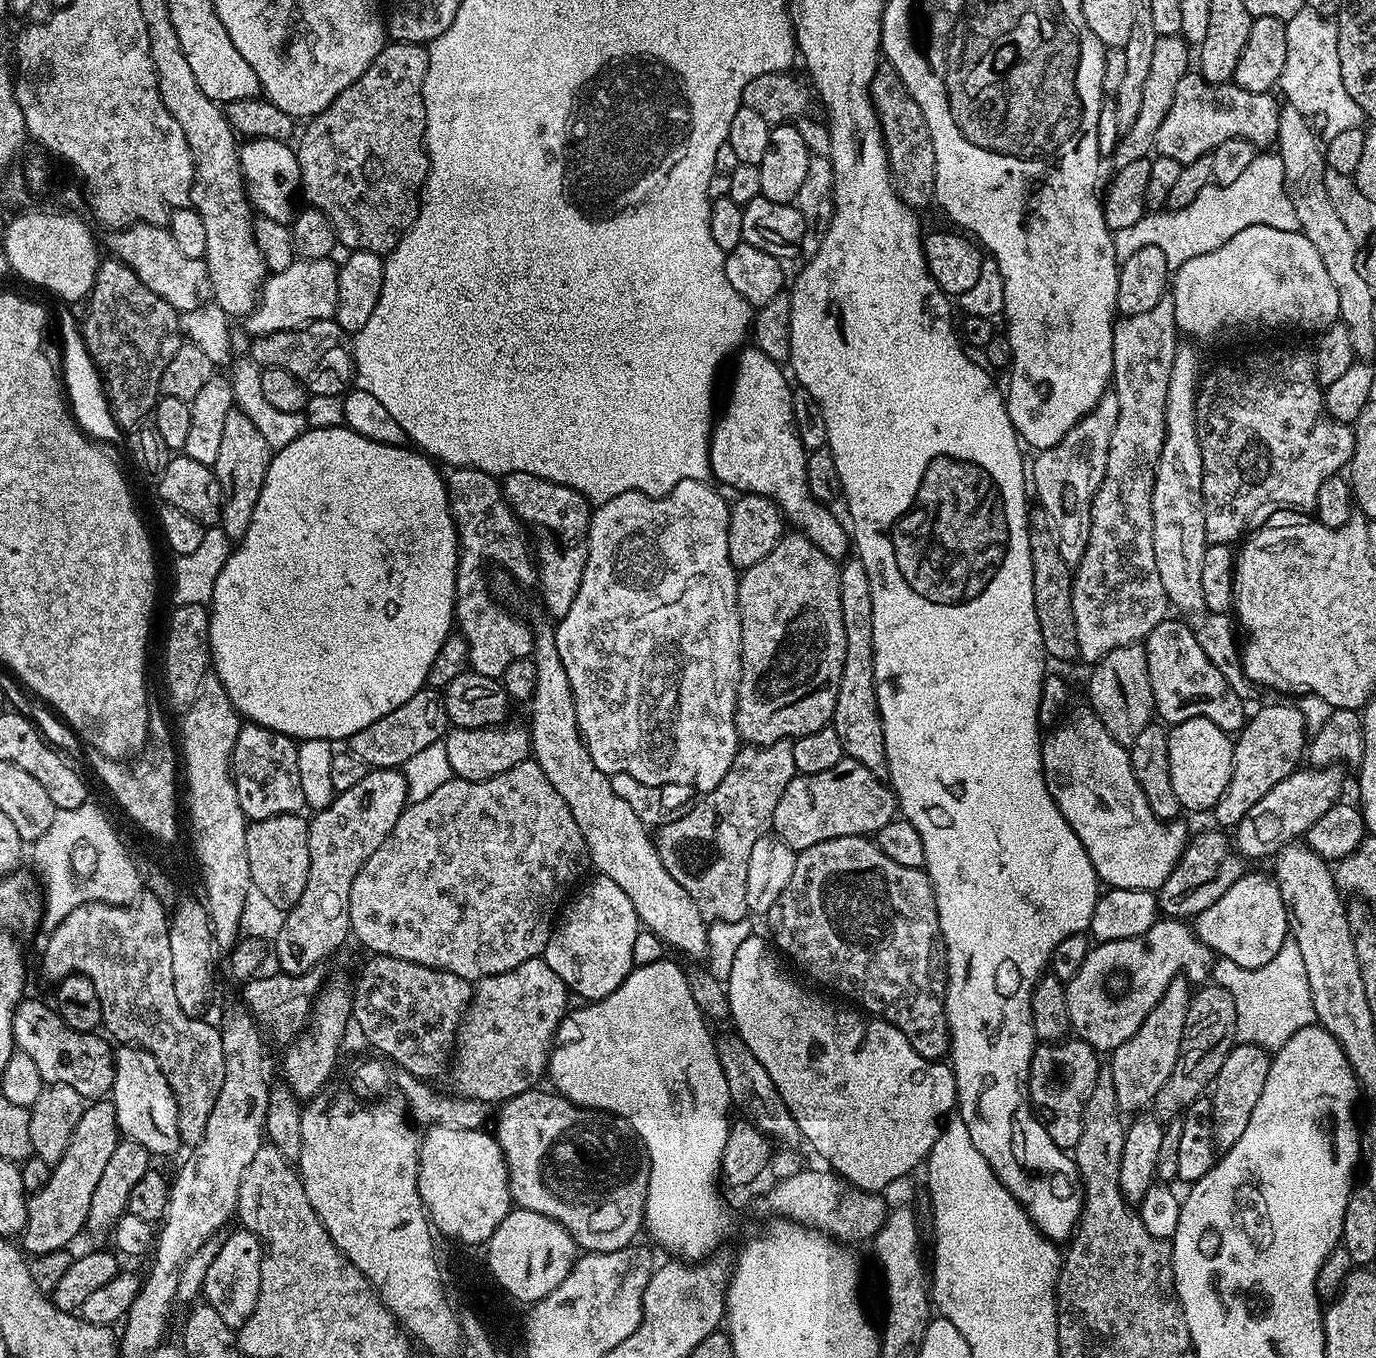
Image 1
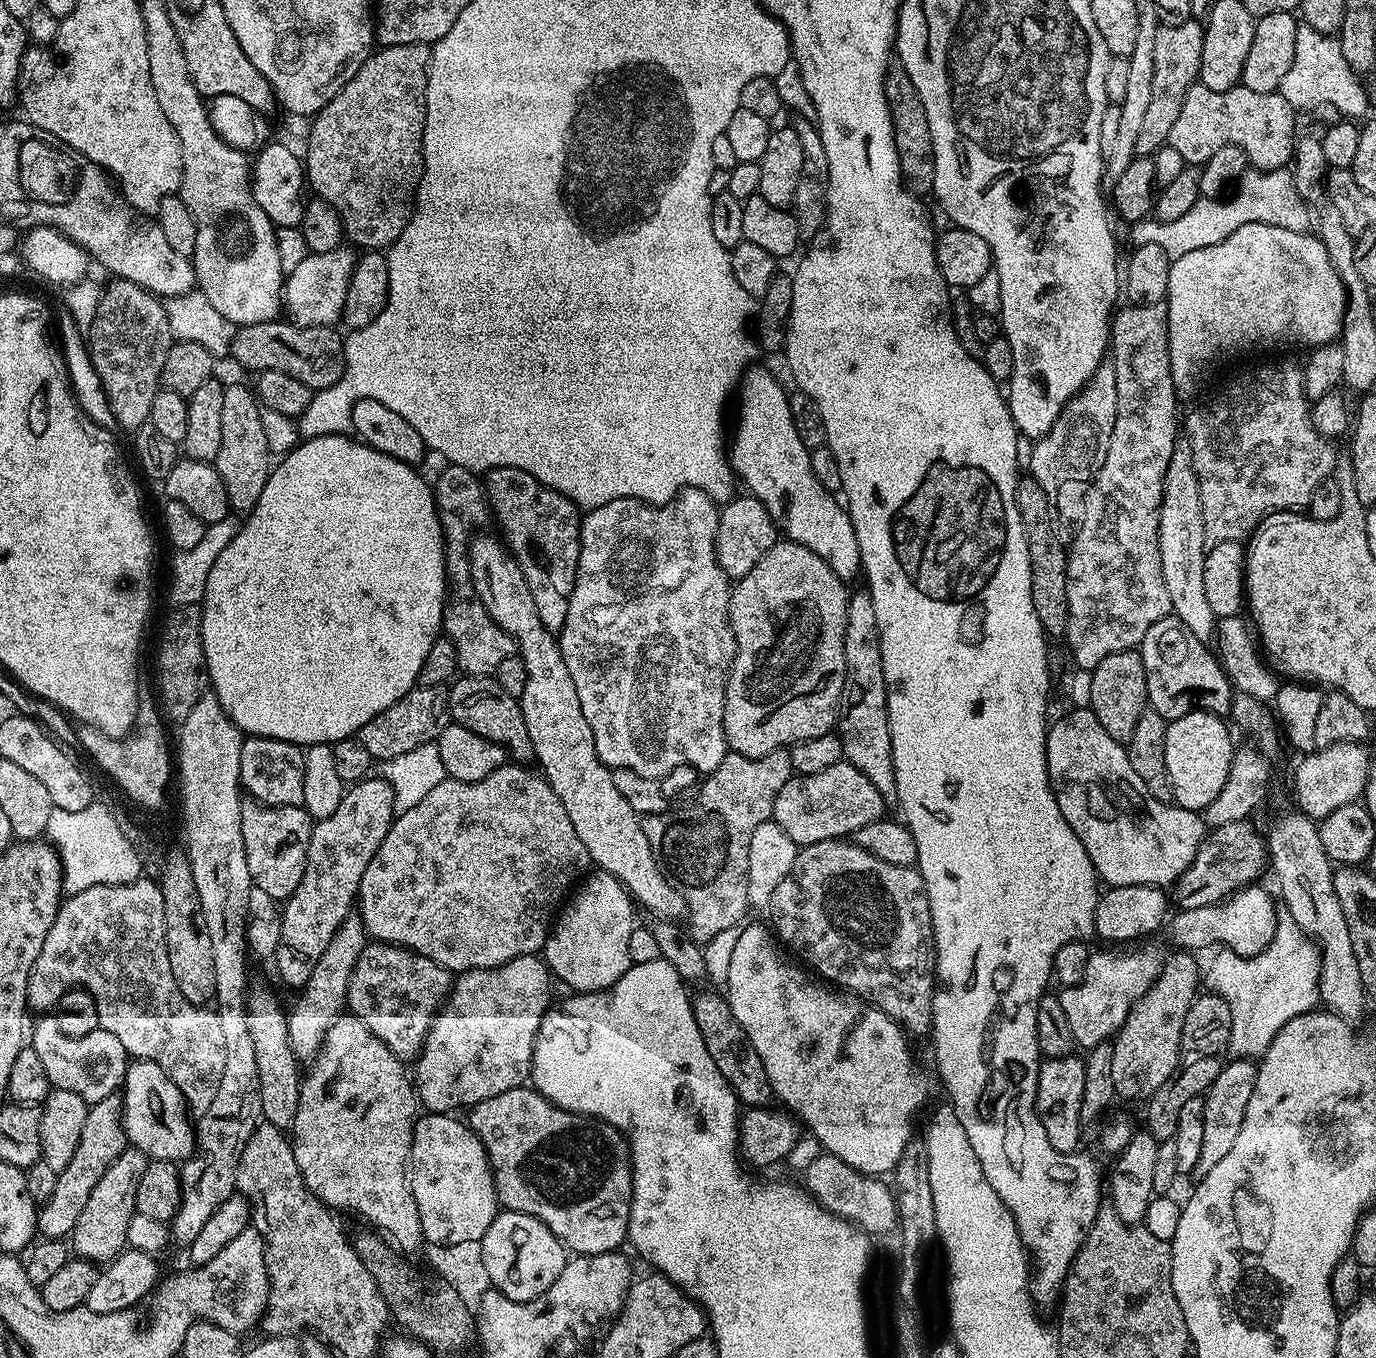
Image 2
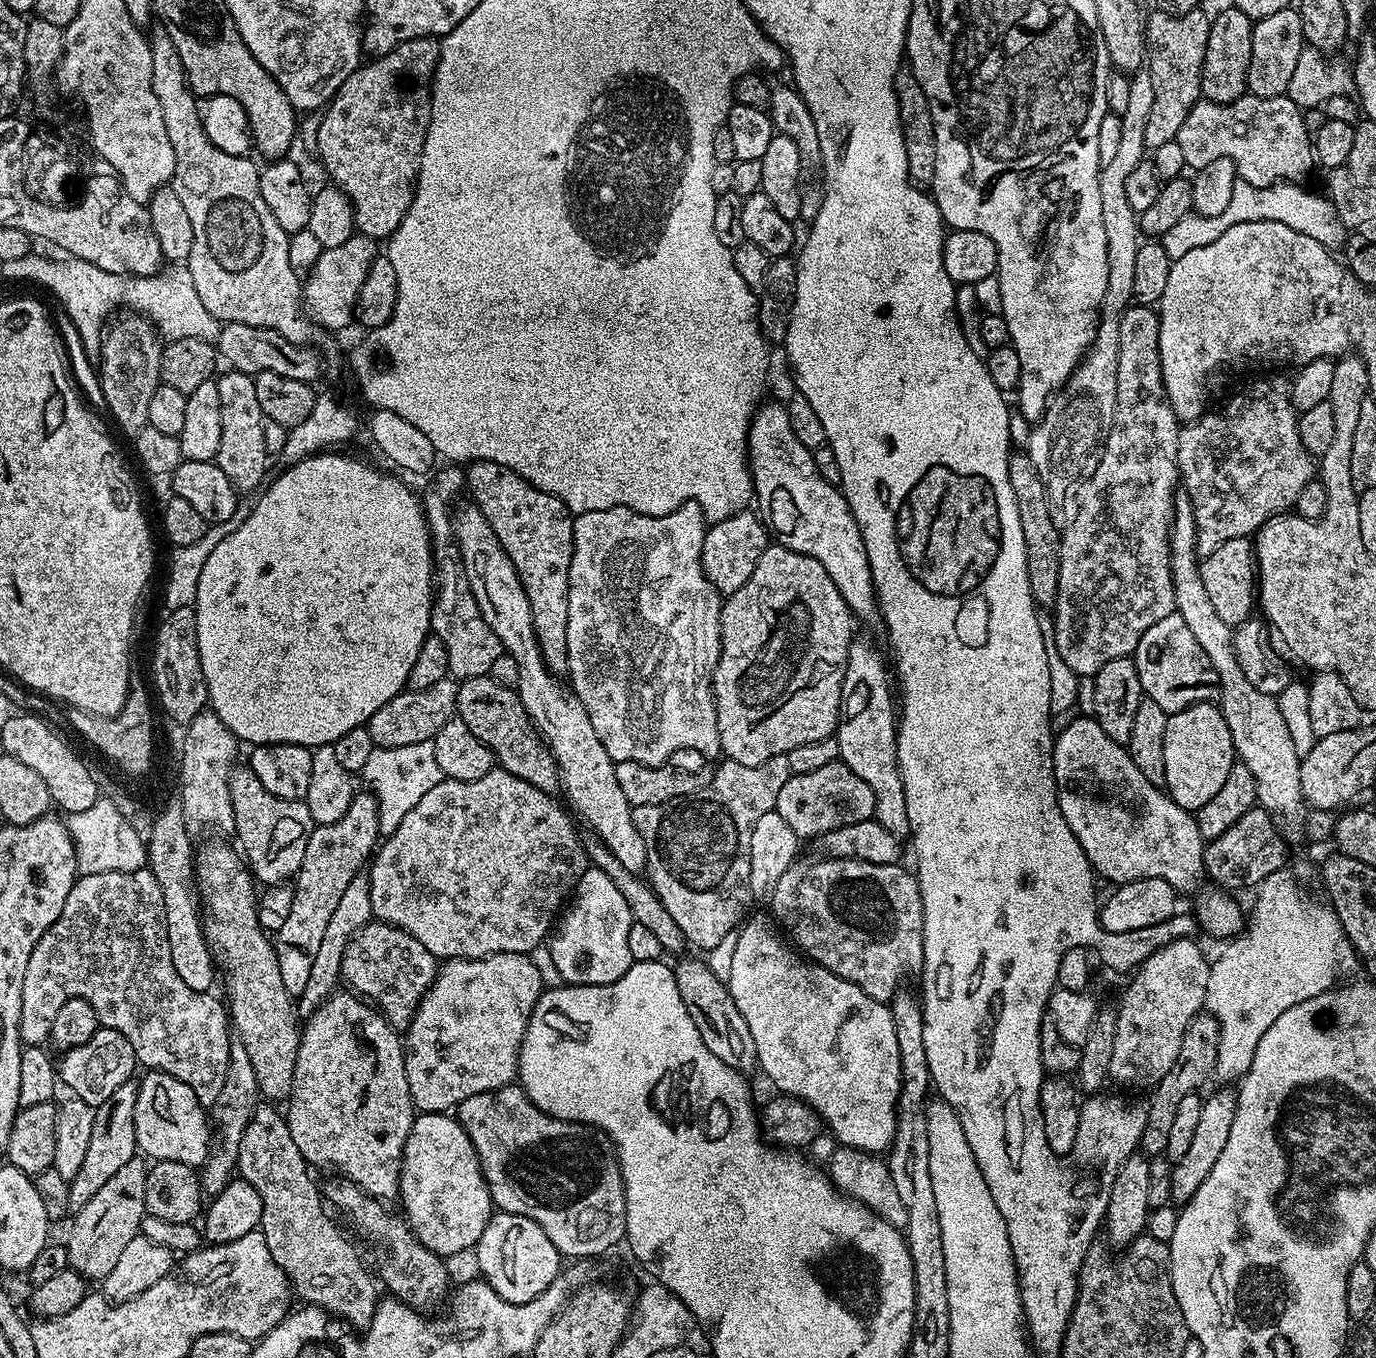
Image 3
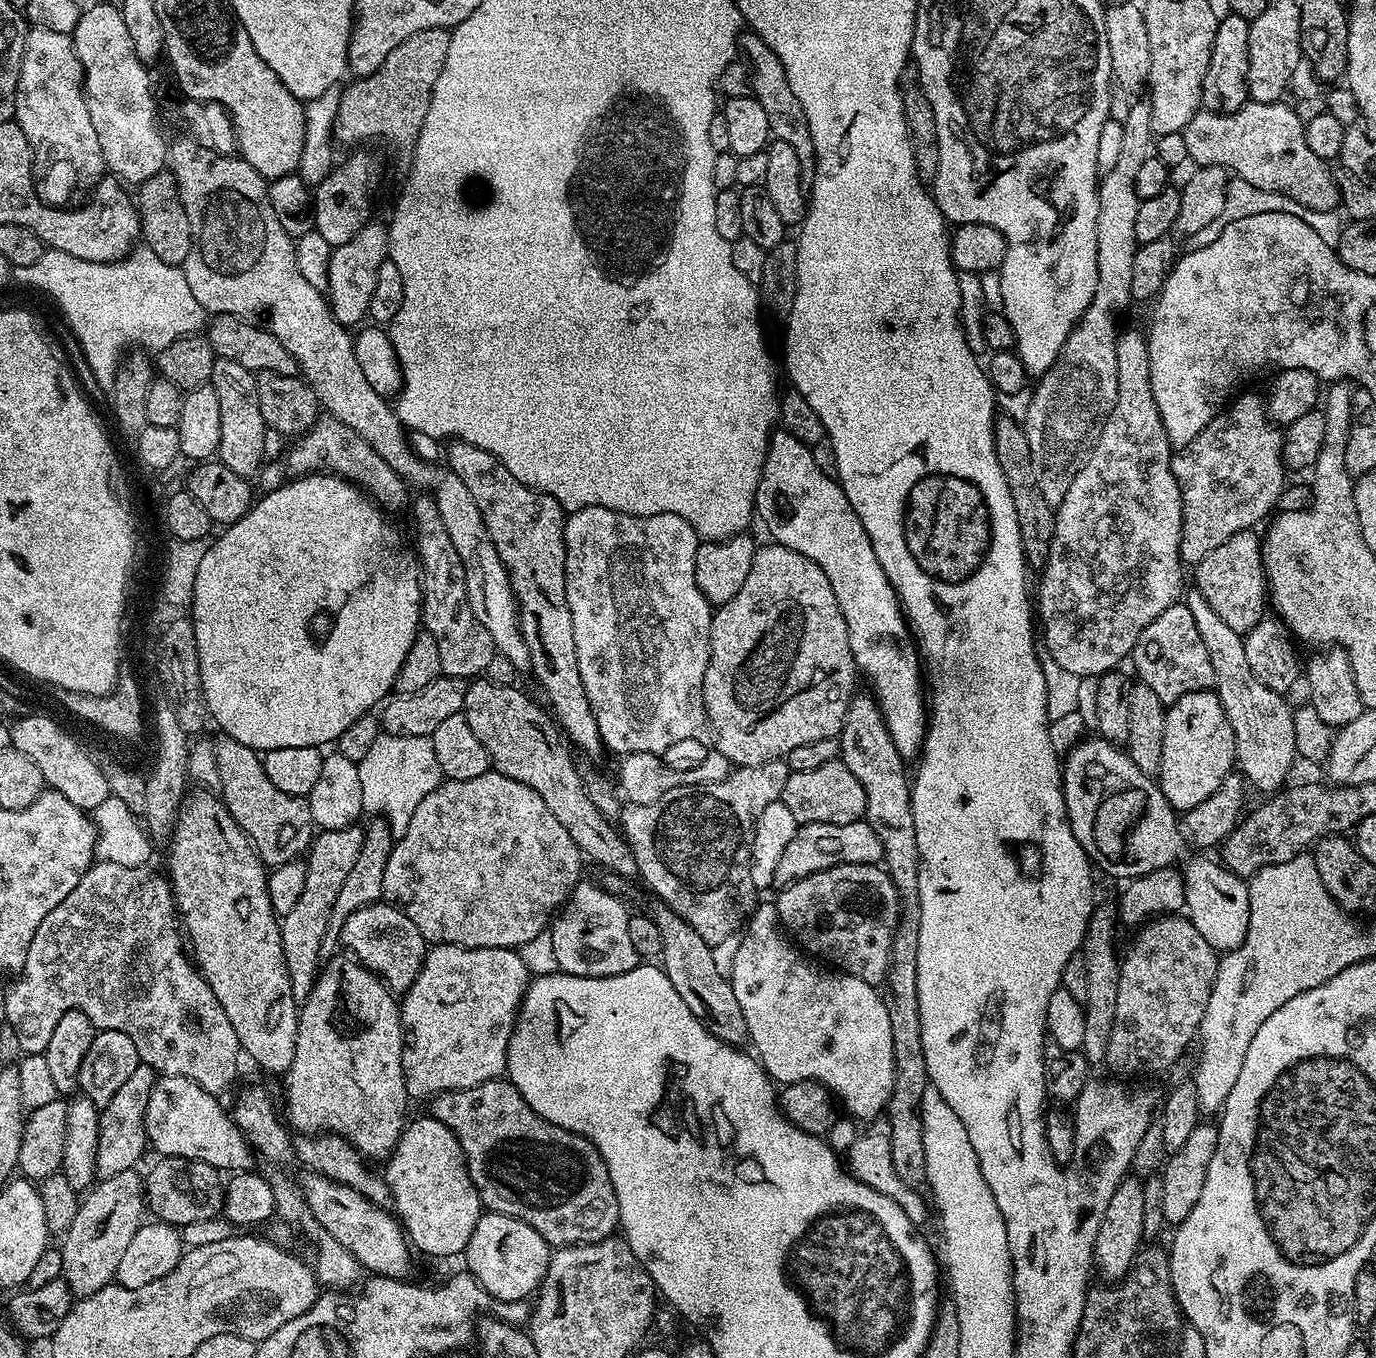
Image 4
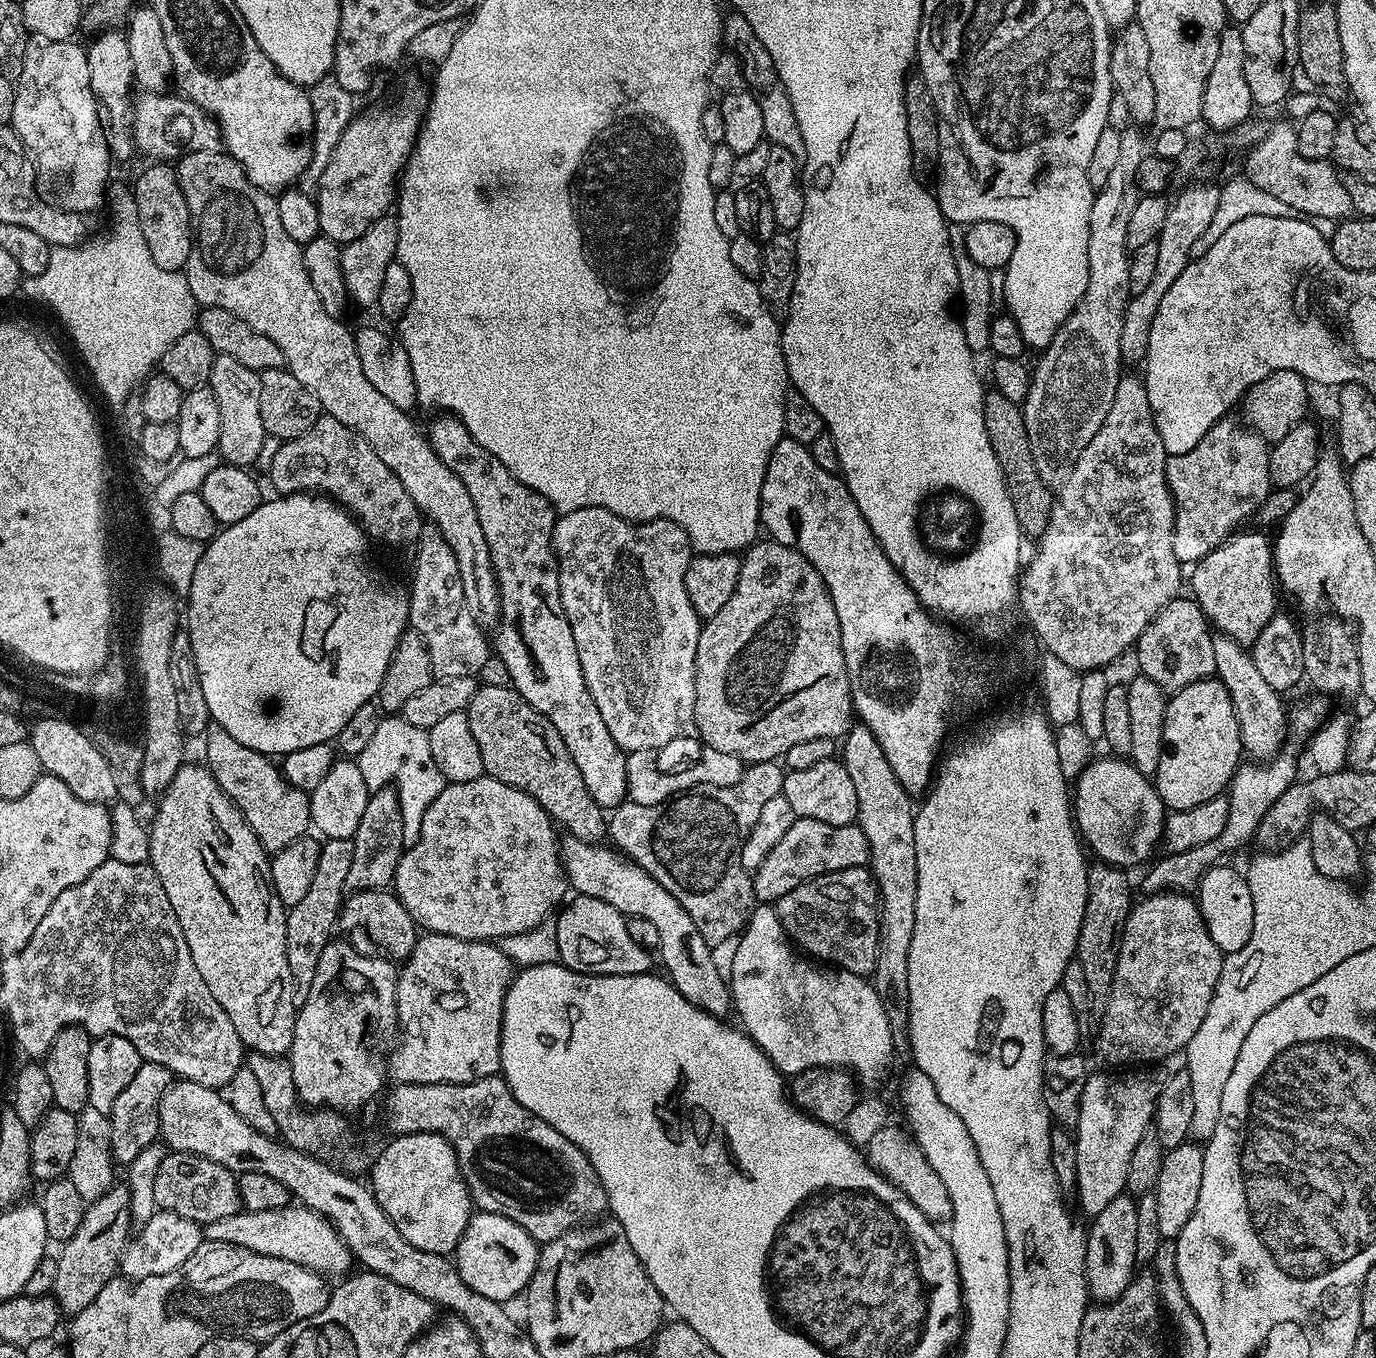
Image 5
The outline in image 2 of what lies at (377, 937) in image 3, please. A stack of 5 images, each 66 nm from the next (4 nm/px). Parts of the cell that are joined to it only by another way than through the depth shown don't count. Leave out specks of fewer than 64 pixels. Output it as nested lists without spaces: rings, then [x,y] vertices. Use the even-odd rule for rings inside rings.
[[[368,942],[353,968],[346,1008],[351,1015],[359,1018],[401,1062],[412,1062],[424,1048],[424,1039],[430,1030],[432,1019],[444,1007],[453,983],[453,973],[422,954],[412,952],[408,948],[400,948],[397,944]]]

